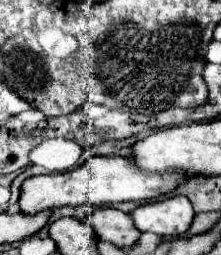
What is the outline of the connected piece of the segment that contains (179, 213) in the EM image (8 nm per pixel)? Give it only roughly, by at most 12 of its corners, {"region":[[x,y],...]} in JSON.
{"region":[[177,194],[131,212],[141,232],[181,236],[195,210]]}

